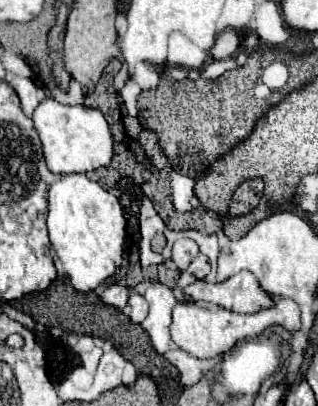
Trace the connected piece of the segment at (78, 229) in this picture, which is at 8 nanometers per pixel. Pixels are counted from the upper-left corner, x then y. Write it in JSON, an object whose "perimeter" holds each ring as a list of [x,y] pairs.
{"perimeter":[[[84,174],[64,175],[48,187],[48,231],[57,274],[68,277],[76,291],[94,291],[122,265],[126,239],[122,207],[114,195]]]}

